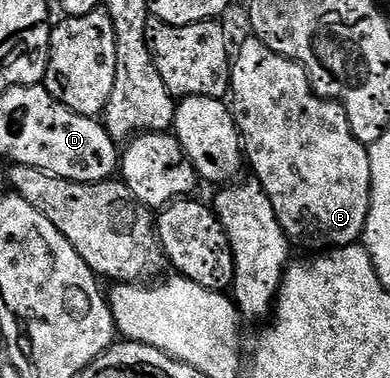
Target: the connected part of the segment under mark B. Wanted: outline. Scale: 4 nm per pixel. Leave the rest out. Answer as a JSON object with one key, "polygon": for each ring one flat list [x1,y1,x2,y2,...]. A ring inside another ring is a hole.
{"polygon":[[248,38,241,44,241,49,236,49,231,60,231,75,229,87,231,89,231,111,233,120,241,131,241,143,243,145,243,156,253,167,252,175,263,186,267,198,271,198,271,206,275,206,275,218,279,218,279,226,283,226,285,235,289,237,294,245,306,244,309,248,321,248,317,250,332,250,334,248,345,248,349,244,358,243,365,235,365,219,369,213,369,199,371,198,371,162,369,161,369,149,366,145,359,143,349,128,349,120,345,116,339,104,318,96,313,90,313,83,309,81,309,75,303,70,301,64,294,60,288,60,285,56,275,54,262,40]]}

